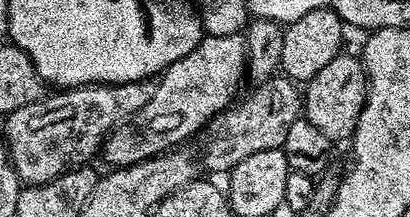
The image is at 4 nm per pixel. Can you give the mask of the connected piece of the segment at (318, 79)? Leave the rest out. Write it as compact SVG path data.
M342 52L303 87L302 114L332 143L340 144L343 138L351 139L355 135L356 127L362 121L364 107L369 101L368 97L368 75L364 73L363 61L359 57L351 58L348 52Z

